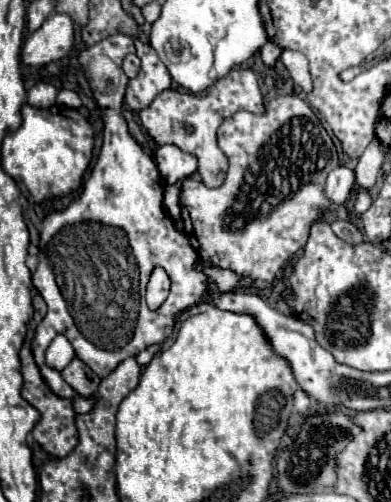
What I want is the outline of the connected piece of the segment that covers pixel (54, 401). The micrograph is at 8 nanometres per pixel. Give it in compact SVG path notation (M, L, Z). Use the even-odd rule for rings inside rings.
M32 330L20 350L20 360L22 360L22 376L24 376L24 386L22 386L22 398L32 404L38 412L40 412L40 420L32 430L34 440L52 456L64 458L66 454L70 454L74 450L74 446L78 444L78 430L74 426L74 404L72 400L64 400L58 398L44 382L34 358L32 358L32 350L30 350L30 340L32 340Z

